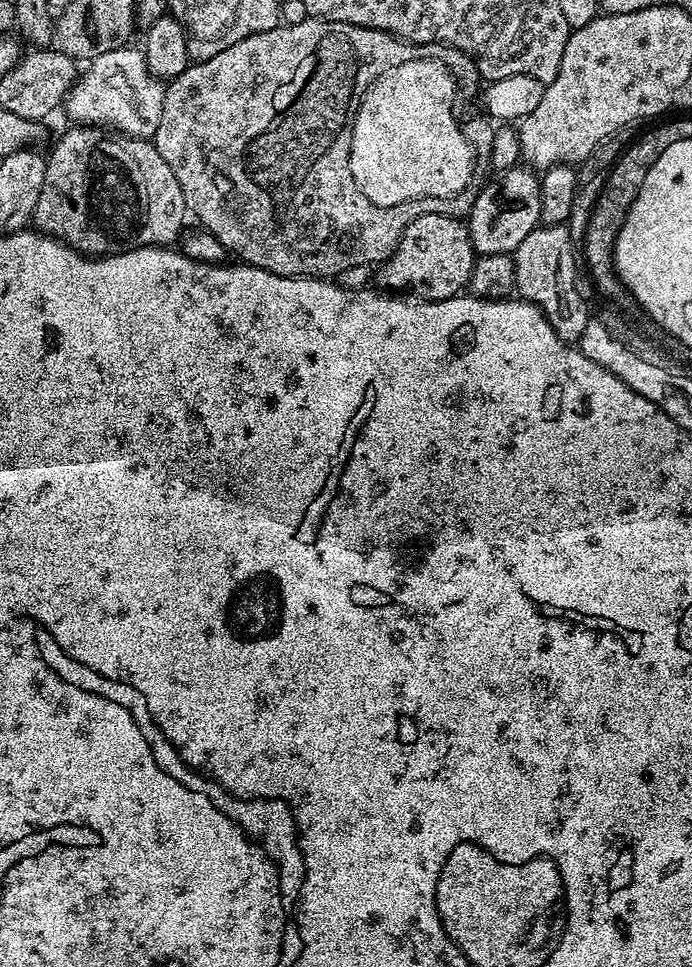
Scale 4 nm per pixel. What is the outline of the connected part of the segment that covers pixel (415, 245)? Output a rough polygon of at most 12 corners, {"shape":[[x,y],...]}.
{"shape":[[420,212],[379,269],[388,290],[445,300],[477,251],[459,216]]}

